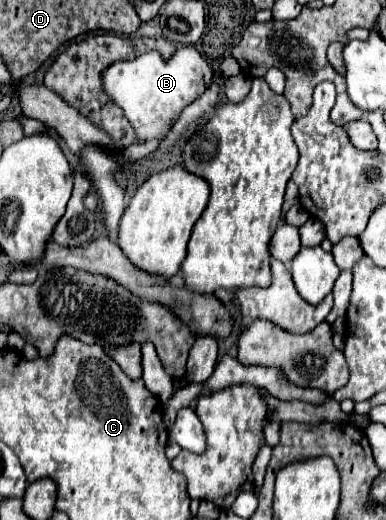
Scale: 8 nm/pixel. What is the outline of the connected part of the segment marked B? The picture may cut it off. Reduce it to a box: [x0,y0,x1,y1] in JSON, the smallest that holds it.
[101,48,213,144]

